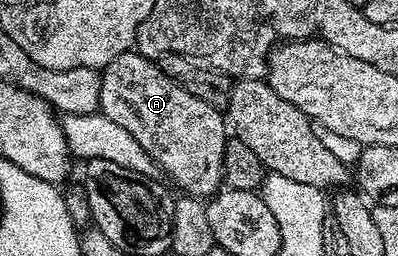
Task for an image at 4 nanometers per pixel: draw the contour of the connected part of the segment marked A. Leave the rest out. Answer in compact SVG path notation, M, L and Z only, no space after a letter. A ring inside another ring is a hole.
M130 52L127 54L119 54L115 60L111 60L105 67L105 70L101 74L101 106L105 117L113 118L120 126L127 128L131 132L133 138L139 140L139 144L146 148L152 148L158 150L162 154L161 162L165 165L166 170L173 176L174 180L182 186L186 195L194 198L200 198L202 200L208 199L210 196L217 193L223 186L223 175L225 169L223 168L223 152L225 151L225 143L227 141L227 122L223 117L222 111L218 107L207 104L203 100L199 100L199 96L195 96L191 92L187 92L184 88L178 84L176 80L169 77L160 65L152 58L144 58L142 54L136 52Z

